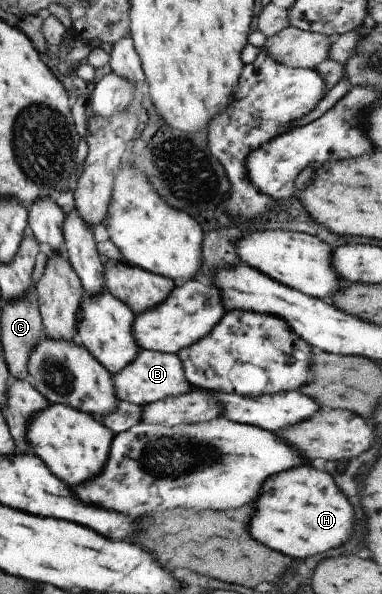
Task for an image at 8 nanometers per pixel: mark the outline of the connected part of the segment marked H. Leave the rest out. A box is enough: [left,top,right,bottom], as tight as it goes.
[250,466,356,560]

